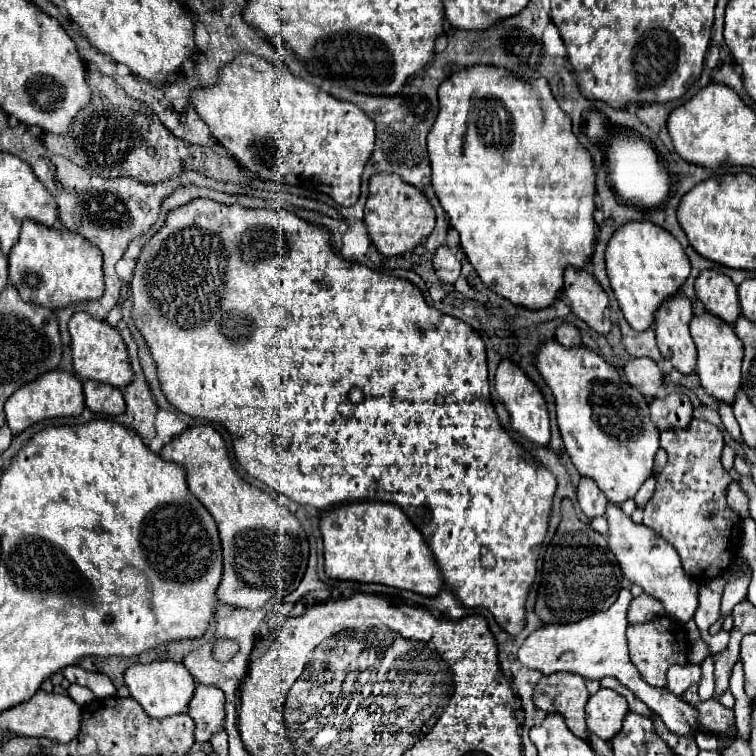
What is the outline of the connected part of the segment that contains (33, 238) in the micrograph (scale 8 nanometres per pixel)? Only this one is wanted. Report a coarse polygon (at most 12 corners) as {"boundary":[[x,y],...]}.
{"boundary":[[25,221],[9,283],[53,311],[99,299],[103,255]]}

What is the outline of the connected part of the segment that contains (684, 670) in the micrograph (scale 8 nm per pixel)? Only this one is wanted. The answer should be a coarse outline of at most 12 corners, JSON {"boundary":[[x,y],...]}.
{"boundary":[[673,665],[667,673],[667,691],[681,695],[701,681],[701,667]]}

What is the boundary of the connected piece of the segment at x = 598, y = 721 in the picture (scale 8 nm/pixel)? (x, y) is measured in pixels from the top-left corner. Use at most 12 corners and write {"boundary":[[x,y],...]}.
{"boundary":[[611,689],[589,697],[591,733],[611,741],[629,713],[625,697]]}

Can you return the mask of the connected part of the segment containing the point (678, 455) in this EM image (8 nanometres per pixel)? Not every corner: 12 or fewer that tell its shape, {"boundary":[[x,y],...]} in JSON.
{"boundary":[[703,419],[661,433],[643,525],[693,579],[729,569],[740,517]]}

